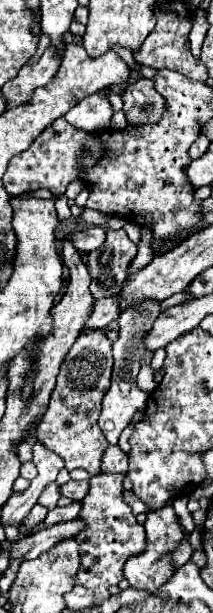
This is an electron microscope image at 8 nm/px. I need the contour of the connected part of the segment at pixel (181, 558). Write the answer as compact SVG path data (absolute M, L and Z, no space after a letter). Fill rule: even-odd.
M182 538L182 542L180 542L180 546L176 548L176 550L172 550L172 566L174 568L180 568L180 566L184 566L188 560L190 560L190 556L192 556L192 546L190 546L190 540L188 538Z

